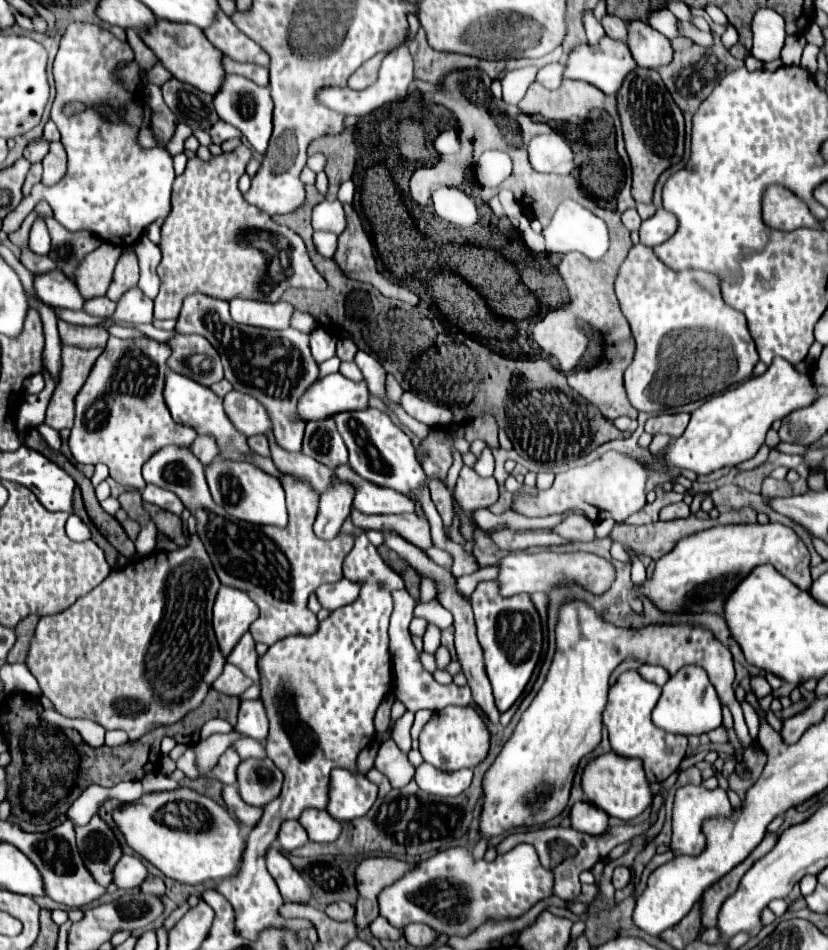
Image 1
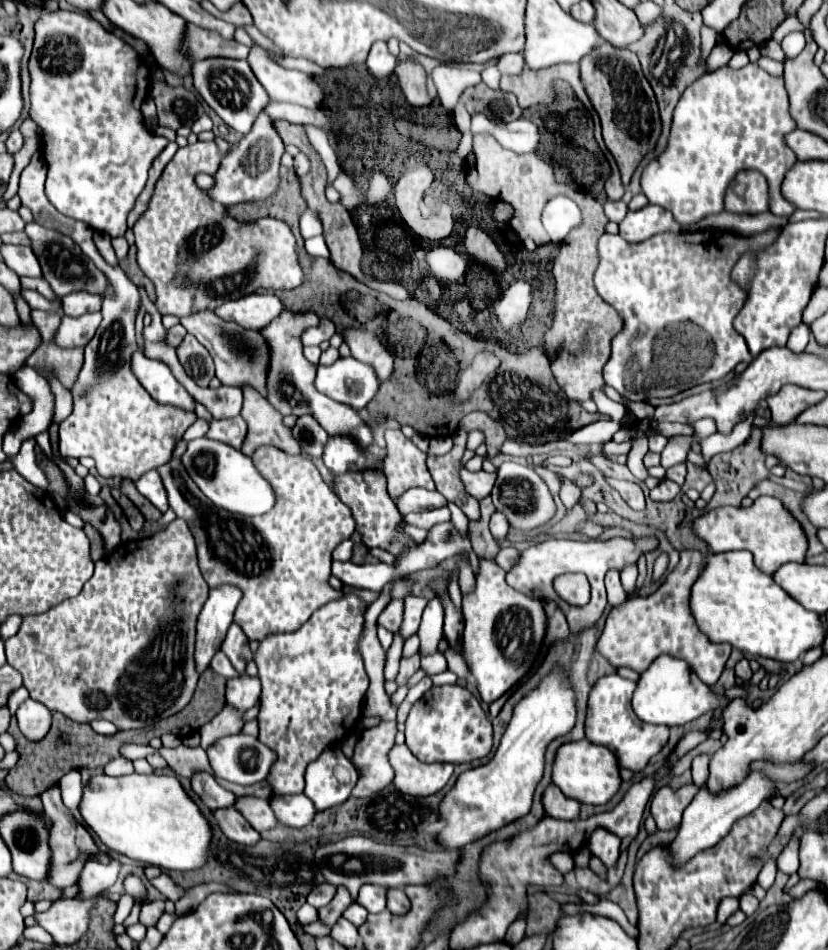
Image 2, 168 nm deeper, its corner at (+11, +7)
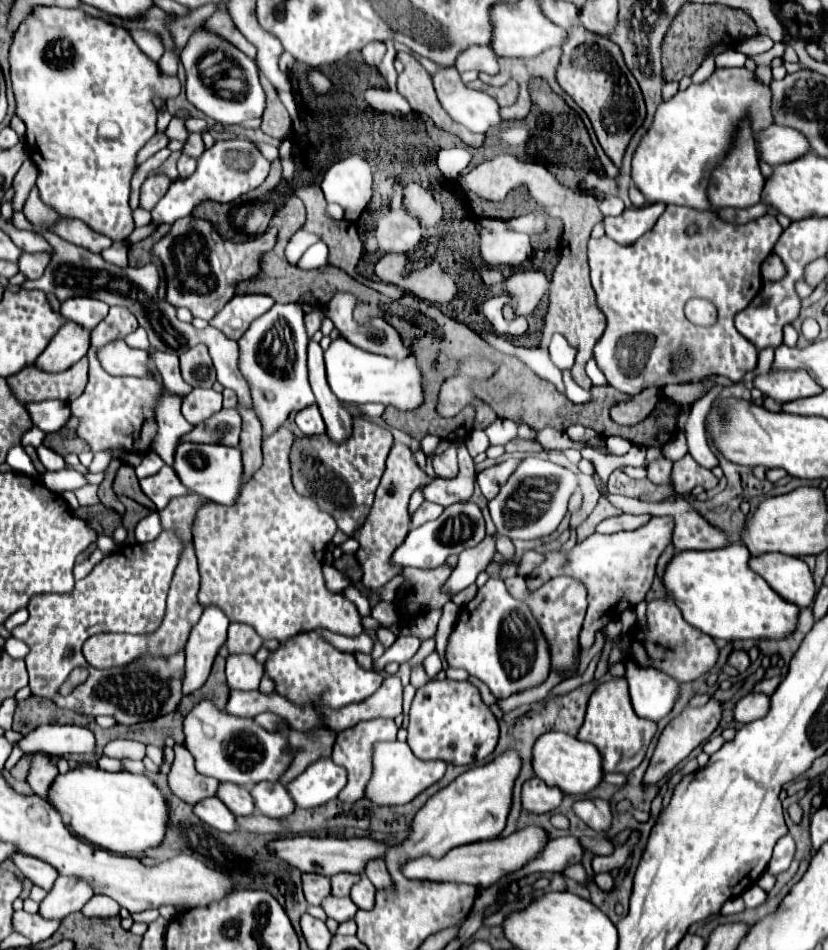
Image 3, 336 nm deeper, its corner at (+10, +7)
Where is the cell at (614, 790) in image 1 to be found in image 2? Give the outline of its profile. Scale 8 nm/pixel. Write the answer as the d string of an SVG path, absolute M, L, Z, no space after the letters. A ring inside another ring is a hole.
M587 739L565 743L555 751L551 779L567 797L573 797L579 803L587 803L587 805L607 803L619 791L621 785L617 757L607 747L595 745Z

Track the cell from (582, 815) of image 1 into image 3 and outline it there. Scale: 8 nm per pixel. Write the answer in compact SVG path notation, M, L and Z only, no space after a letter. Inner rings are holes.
M538 777L530 779L522 787L522 805L530 813L552 813L560 807L564 795L558 787L550 787Z

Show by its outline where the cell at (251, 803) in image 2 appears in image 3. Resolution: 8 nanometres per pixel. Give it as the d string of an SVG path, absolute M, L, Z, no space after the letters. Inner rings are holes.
M220 783L216 795L236 817L250 817L256 813L256 805L246 787L234 783Z

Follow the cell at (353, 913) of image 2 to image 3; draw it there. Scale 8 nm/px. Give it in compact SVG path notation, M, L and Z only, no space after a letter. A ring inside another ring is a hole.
M328 895L324 899L322 907L324 907L326 915L330 919L336 919L338 923L354 919L356 917L356 911L358 911L358 907L352 903L352 899L338 899L338 897L332 897L332 895Z

